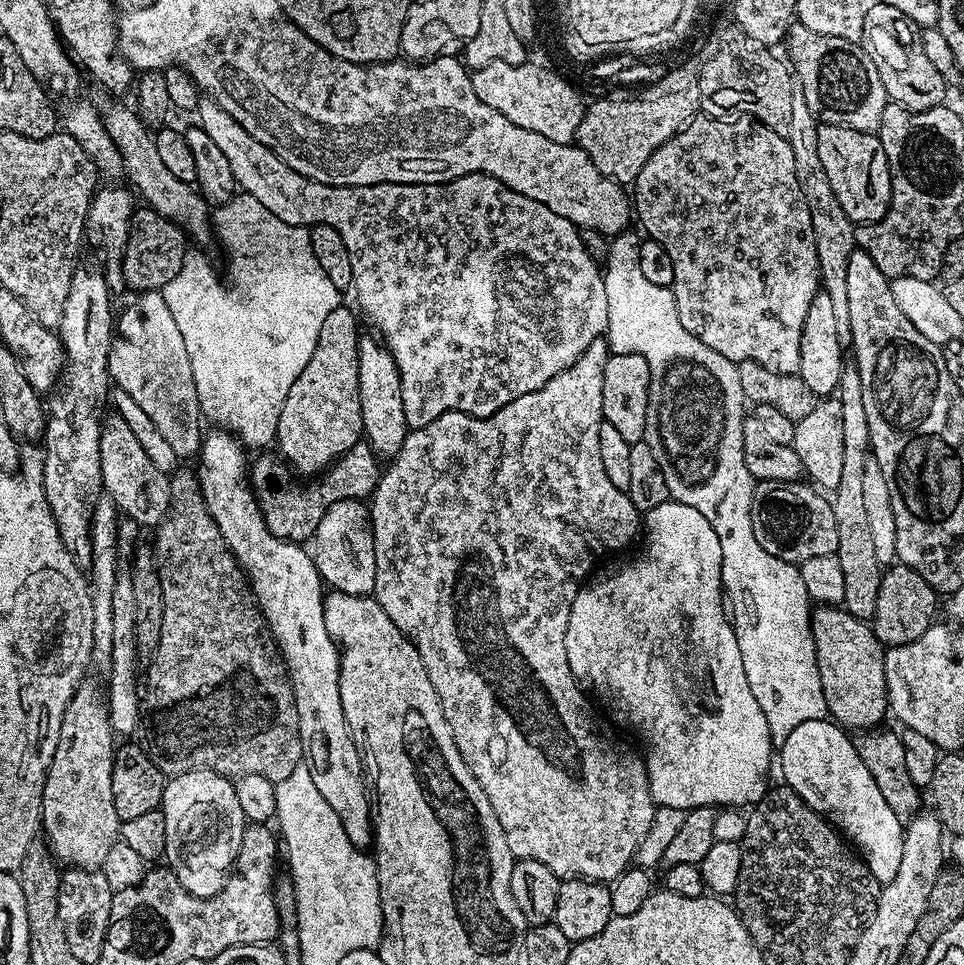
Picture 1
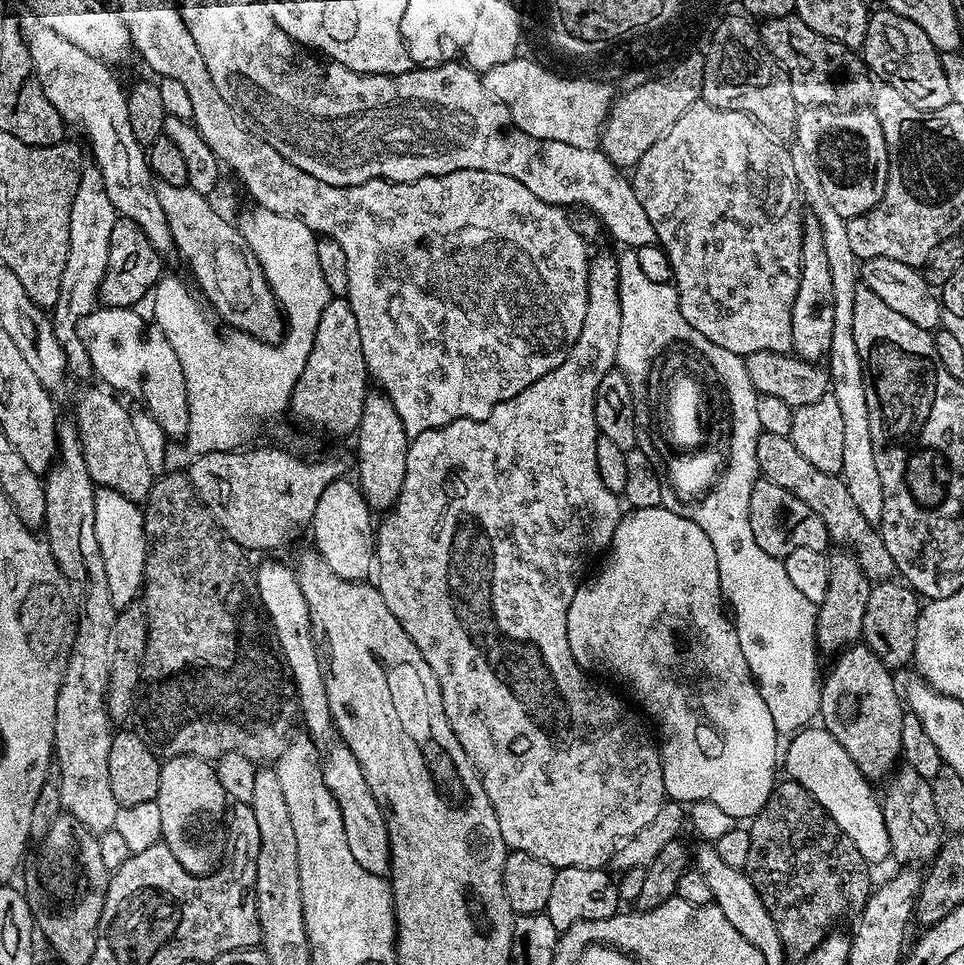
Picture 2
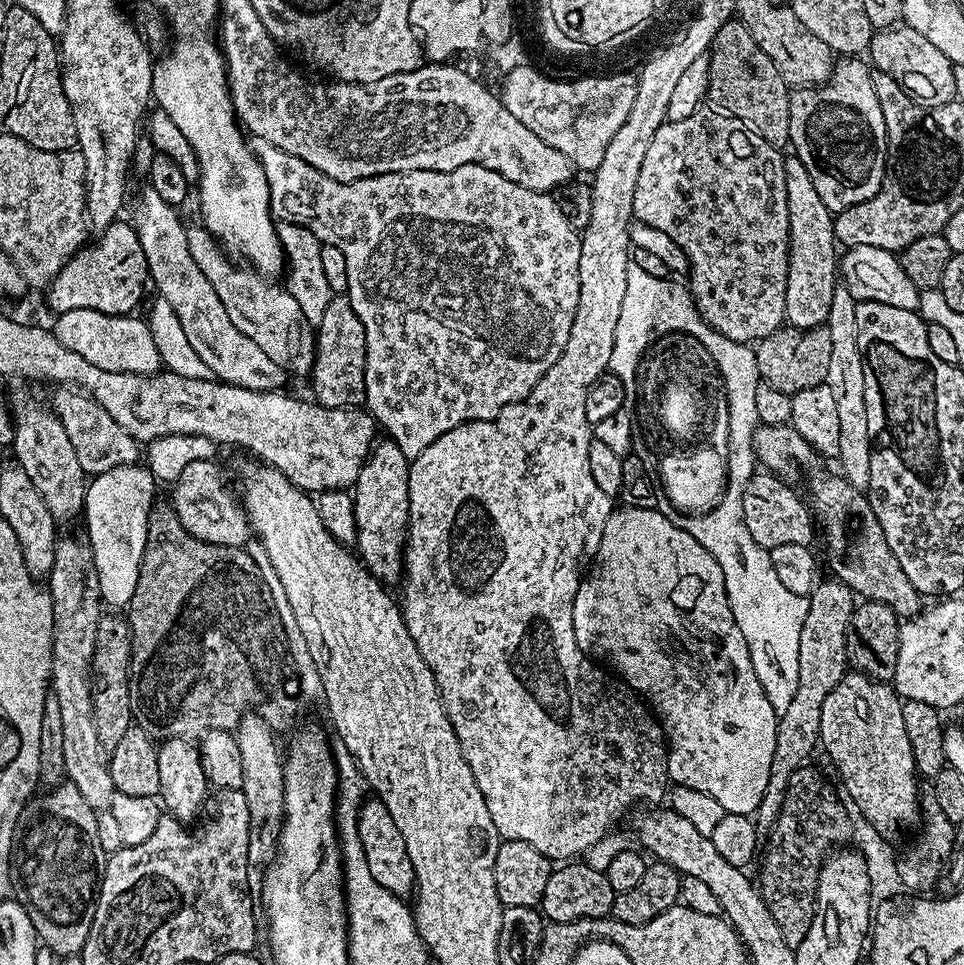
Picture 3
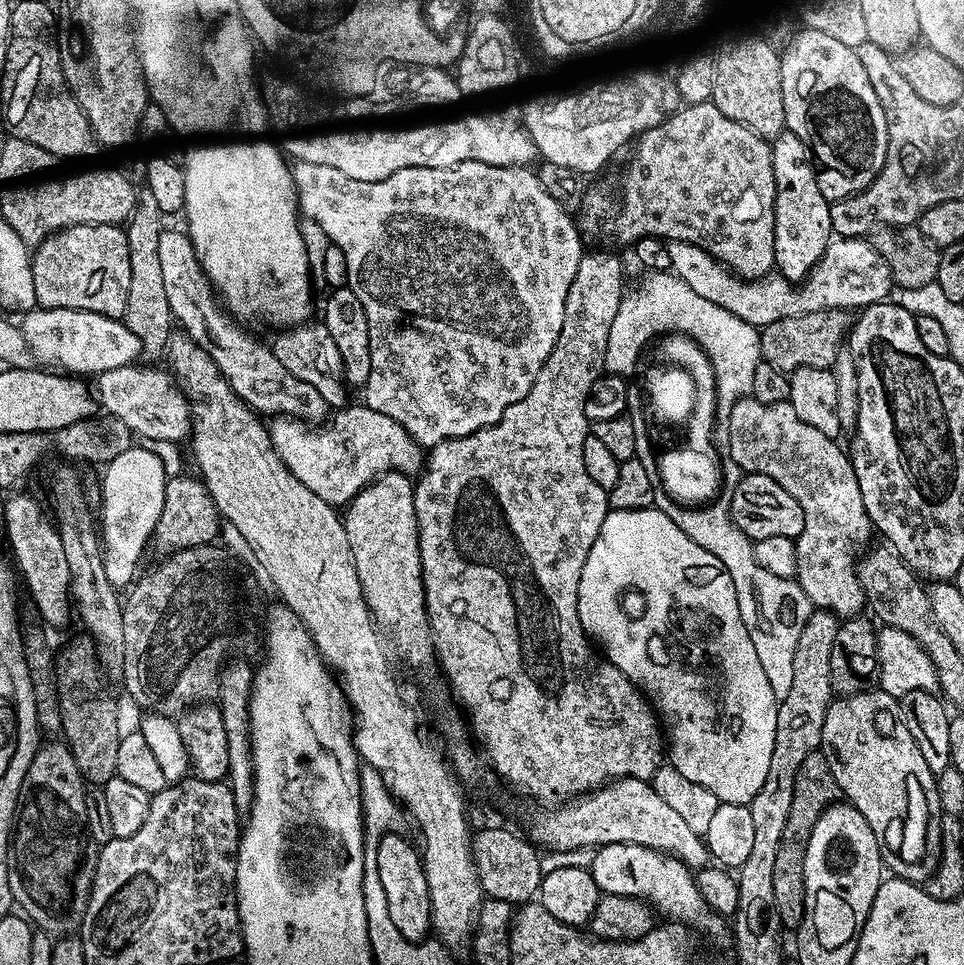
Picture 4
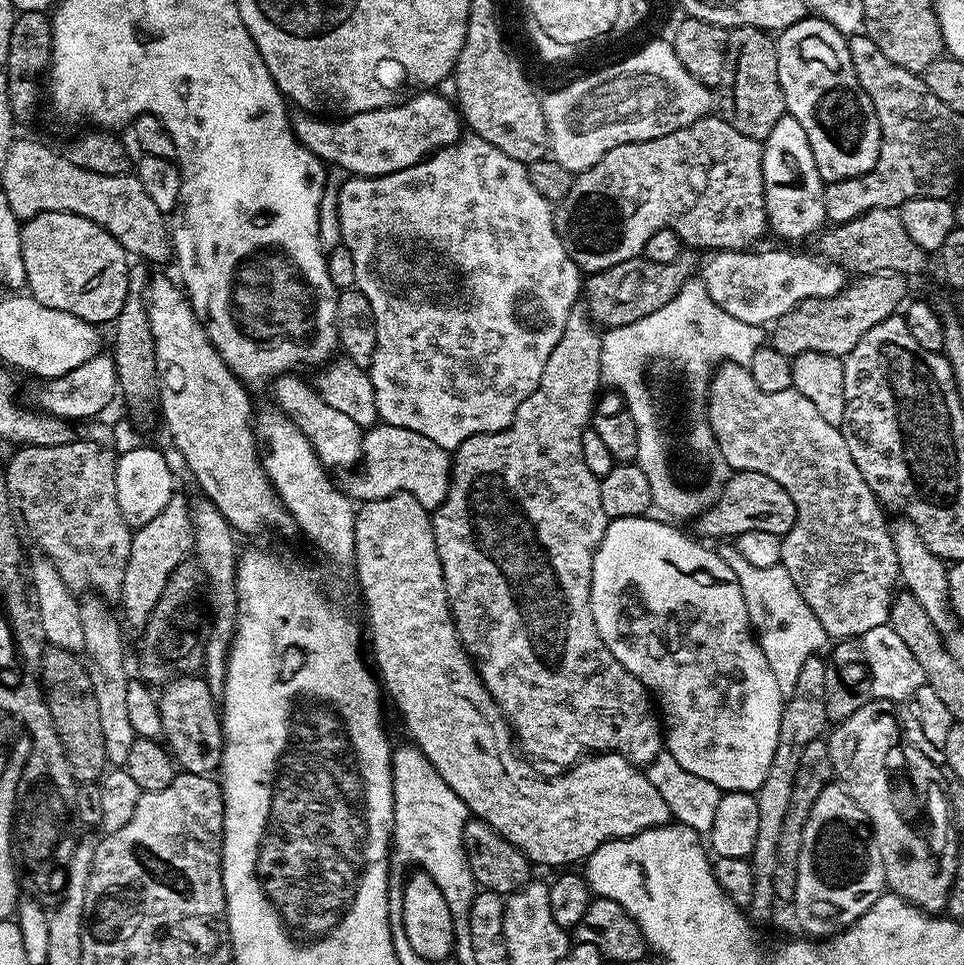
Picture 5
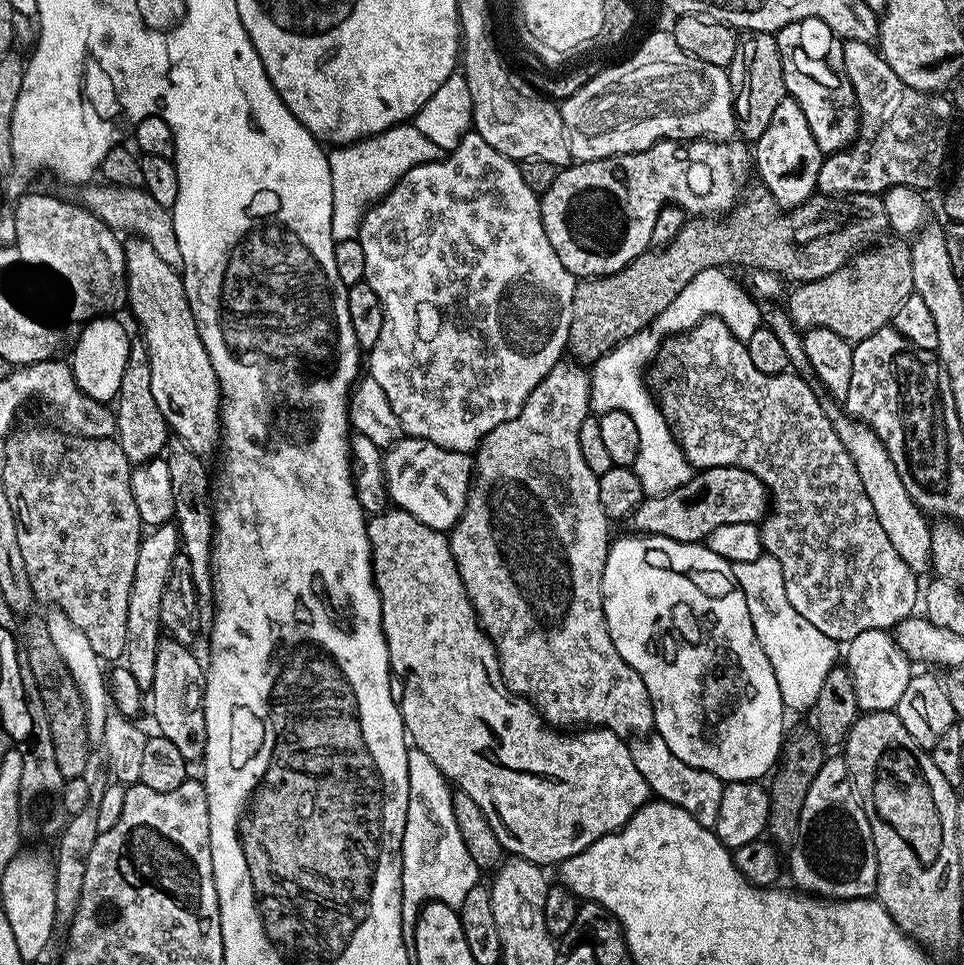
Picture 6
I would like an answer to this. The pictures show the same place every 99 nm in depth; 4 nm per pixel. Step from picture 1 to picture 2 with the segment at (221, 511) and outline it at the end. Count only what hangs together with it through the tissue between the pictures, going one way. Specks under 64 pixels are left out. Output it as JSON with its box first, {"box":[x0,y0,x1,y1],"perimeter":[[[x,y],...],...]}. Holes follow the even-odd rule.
{"box":[255,558,392,877],"perimeter":[[[272,558],[255,569],[256,585],[260,591],[260,603],[270,621],[272,631],[276,633],[279,655],[296,686],[298,712],[302,724],[308,727],[307,735],[316,744],[322,766],[322,778],[330,794],[338,802],[342,814],[342,826],[346,830],[346,846],[354,853],[354,859],[370,874],[387,877],[392,870],[392,842],[388,833],[388,818],[380,803],[374,798],[370,786],[364,777],[358,758],[346,746],[340,732],[332,722],[330,698],[326,692],[325,665],[322,656],[316,653],[318,640],[312,630],[310,610],[306,598],[302,596],[302,586],[295,571],[284,564],[275,564]]]}

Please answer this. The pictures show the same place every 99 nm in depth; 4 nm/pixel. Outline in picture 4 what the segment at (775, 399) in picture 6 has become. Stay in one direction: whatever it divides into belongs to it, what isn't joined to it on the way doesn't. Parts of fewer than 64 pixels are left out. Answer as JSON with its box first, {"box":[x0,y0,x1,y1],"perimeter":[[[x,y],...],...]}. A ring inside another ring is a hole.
{"box":[726,398,874,618],"perimeter":[[[741,398],[726,419],[730,454],[741,473],[757,472],[774,478],[774,482],[778,482],[786,494],[794,494],[798,506],[802,506],[804,529],[800,536],[795,537],[798,566],[794,579],[802,586],[806,598],[810,598],[817,609],[833,612],[838,618],[861,615],[866,601],[856,570],[858,557],[869,547],[868,539],[874,536],[874,529],[862,502],[862,490],[858,490],[857,475],[849,453],[845,449],[843,452],[833,437],[822,434],[822,430],[814,430],[814,426],[802,419],[794,406],[787,402],[763,404],[751,398]]]}

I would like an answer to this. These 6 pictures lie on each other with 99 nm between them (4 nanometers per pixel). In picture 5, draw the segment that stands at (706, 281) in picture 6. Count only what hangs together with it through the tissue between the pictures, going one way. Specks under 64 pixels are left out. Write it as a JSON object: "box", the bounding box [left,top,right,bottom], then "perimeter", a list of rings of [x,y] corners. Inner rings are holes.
{"box":[600,278,765,512],"perimeter":[[[699,278],[688,280],[682,286],[682,290],[678,290],[678,294],[674,298],[670,298],[670,302],[666,302],[666,306],[654,310],[654,314],[646,314],[646,318],[638,318],[636,322],[630,322],[626,326],[607,329],[601,335],[600,379],[605,385],[609,384],[610,387],[617,388],[624,395],[625,402],[628,403],[625,404],[626,410],[634,418],[634,426],[638,426],[638,454],[635,463],[642,466],[647,480],[650,481],[650,494],[652,495],[653,505],[657,509],[661,508],[664,512],[674,511],[676,508],[676,492],[682,491],[683,488],[698,490],[698,482],[700,482],[700,490],[704,490],[704,482],[700,480],[698,472],[694,468],[686,466],[686,458],[680,458],[676,452],[672,452],[672,436],[674,434],[686,434],[688,426],[694,426],[692,427],[692,446],[710,460],[712,476],[716,478],[716,485],[723,485],[724,481],[728,479],[730,469],[728,463],[722,458],[722,450],[716,444],[712,428],[707,419],[700,418],[706,412],[708,386],[712,383],[714,366],[719,366],[725,362],[747,366],[754,358],[754,350],[765,347],[765,344],[765,329],[758,324],[738,322],[738,318],[726,314],[726,310],[722,310],[722,306],[718,306],[709,298],[704,281]],[[662,354],[680,362],[678,366],[686,368],[686,372],[688,372],[686,378],[690,382],[690,386],[688,386],[690,388],[688,390],[690,418],[686,418],[686,410],[682,406],[660,406],[656,402],[650,402],[650,398],[648,398],[650,384],[648,384],[648,378],[646,378],[646,372],[644,372],[644,362],[650,356],[662,356]]]}

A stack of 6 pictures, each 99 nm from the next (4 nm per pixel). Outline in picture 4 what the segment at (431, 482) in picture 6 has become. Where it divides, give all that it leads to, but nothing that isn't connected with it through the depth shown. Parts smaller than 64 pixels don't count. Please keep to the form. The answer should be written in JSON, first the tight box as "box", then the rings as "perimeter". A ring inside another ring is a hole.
{"box":[266,403,426,506],"perimeter":[[[363,403],[354,404],[339,409],[321,427],[325,427],[321,432],[316,429],[319,427],[309,426],[302,420],[293,420],[290,416],[273,419],[266,428],[278,458],[282,458],[290,474],[294,474],[294,478],[298,478],[298,482],[302,482],[306,490],[314,490],[314,494],[318,494],[322,502],[333,506],[348,505],[362,489],[388,472],[400,472],[404,476],[415,477],[426,463],[425,449],[421,448],[419,442],[405,428],[398,426],[394,418],[386,418],[386,414],[378,414],[378,410]]]}

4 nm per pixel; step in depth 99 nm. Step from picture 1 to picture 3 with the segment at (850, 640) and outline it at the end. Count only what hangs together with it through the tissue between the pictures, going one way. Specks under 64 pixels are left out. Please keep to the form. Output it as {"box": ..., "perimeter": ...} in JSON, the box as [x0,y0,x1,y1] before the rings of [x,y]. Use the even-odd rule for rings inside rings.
{"box":[819,671,920,840],"perimeter":[[[849,671],[826,694],[826,702],[822,702],[822,722],[820,723],[819,747],[824,748],[826,755],[832,759],[840,780],[844,783],[843,791],[848,791],[847,799],[856,803],[856,808],[872,823],[872,828],[884,840],[896,840],[900,836],[900,828],[919,825],[920,790],[916,784],[918,773],[914,762],[914,750],[910,750],[910,738],[906,734],[906,722],[902,722],[904,705],[895,687],[882,680],[872,680],[860,672]]]}

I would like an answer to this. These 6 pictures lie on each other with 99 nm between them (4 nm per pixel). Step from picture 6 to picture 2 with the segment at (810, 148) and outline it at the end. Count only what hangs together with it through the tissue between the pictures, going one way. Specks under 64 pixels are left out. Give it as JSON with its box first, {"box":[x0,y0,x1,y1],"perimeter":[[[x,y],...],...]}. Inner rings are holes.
{"box":[792,214,834,361],"perimeter":[[[808,214],[804,218],[802,274],[792,315],[792,352],[804,360],[823,361],[830,350],[830,334],[834,334],[834,285],[822,243],[822,226],[818,226],[818,218]]]}

